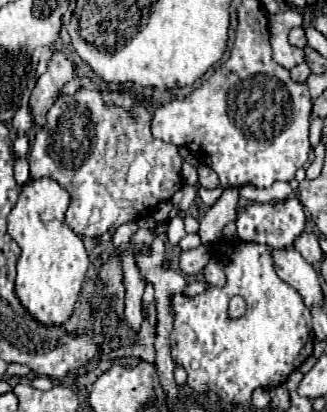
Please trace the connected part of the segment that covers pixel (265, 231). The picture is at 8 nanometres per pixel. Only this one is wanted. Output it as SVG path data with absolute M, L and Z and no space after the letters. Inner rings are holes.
M295 195L277 203L251 203L237 217L237 235L241 241L265 243L275 249L293 245L295 237L303 231L303 227L305 227L305 213L303 213L303 205Z

